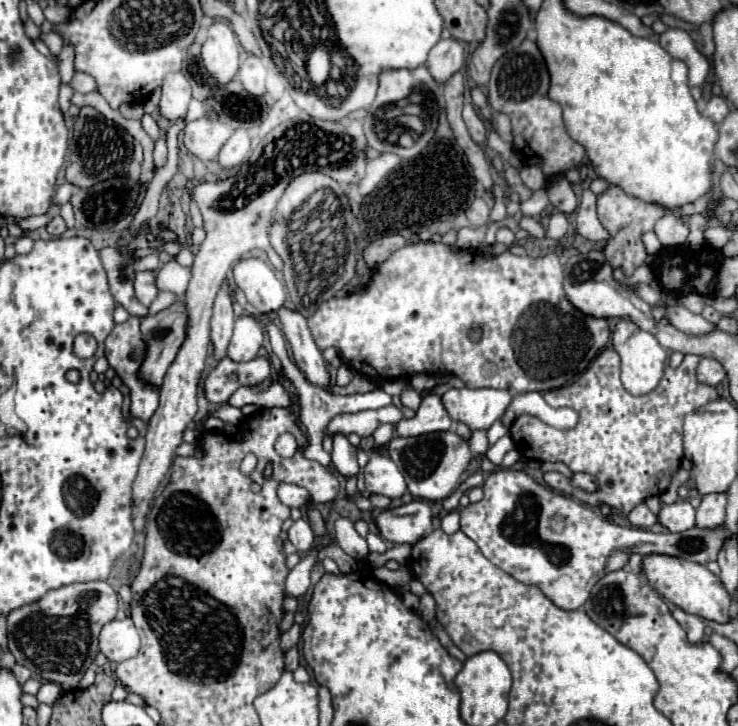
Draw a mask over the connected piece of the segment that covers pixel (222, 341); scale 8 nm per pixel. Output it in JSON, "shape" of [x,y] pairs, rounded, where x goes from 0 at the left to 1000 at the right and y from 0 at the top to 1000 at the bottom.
{"shape":[[[304,388],[295,408],[293,408],[293,416],[290,416],[287,455],[285,455],[285,468],[290,474],[290,493],[293,496],[301,496],[306,490],[317,444],[320,444],[320,435],[314,430],[314,402],[312,402],[309,391]]]}

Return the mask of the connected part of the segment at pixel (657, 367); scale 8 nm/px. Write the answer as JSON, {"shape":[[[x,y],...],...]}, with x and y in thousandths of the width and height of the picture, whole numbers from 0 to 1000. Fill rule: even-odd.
{"shape":[[[848,438],[837,441],[832,460],[829,460],[829,477],[840,488],[840,496],[843,496],[846,534],[859,545],[870,545],[870,543],[883,540],[883,534],[889,534],[889,529],[894,526],[894,518],[900,512],[900,504],[905,496],[905,482],[894,479],[892,468],[881,457],[867,455],[856,441],[848,441]]]}

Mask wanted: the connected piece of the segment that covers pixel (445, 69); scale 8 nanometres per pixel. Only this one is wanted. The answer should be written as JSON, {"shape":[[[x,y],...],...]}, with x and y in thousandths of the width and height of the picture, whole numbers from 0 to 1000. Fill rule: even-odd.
{"shape":[[[599,52],[583,69],[577,91],[585,99],[588,110],[599,116],[602,110],[607,110],[607,105],[629,91],[629,63],[615,52]]]}

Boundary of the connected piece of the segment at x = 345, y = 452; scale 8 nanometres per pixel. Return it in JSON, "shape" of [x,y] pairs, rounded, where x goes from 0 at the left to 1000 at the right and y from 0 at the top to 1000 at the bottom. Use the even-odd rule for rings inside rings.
{"shape":[[[450,598],[450,636],[463,656],[482,656],[485,636],[482,636],[482,617],[472,609],[466,598]]]}

